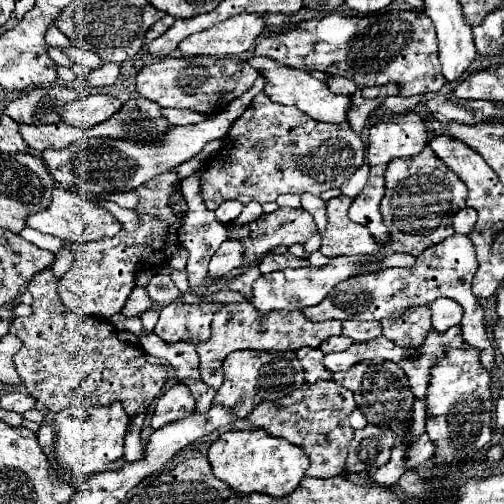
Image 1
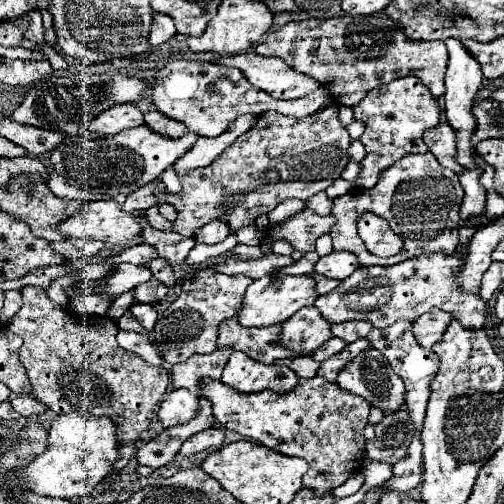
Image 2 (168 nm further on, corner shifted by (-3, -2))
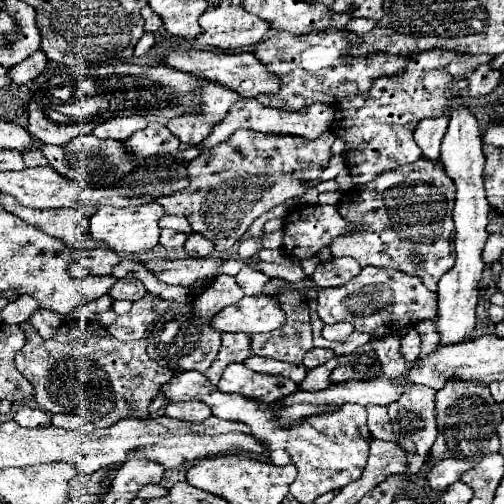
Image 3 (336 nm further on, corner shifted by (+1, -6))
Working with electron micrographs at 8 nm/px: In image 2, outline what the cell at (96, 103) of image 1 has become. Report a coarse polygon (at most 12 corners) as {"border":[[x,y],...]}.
{"border":[[116,104],[90,122],[90,130],[116,134],[144,124],[134,104]]}

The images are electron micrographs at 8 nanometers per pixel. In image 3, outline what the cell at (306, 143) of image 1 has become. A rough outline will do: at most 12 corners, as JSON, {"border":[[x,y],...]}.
{"border":[[330,132],[230,138],[156,202],[216,252],[272,206],[302,198],[330,162]]}

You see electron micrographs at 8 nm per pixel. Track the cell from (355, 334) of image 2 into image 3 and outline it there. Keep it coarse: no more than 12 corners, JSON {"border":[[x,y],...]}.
{"border":[[348,324],[322,328],[326,340],[344,340],[354,330]]}

